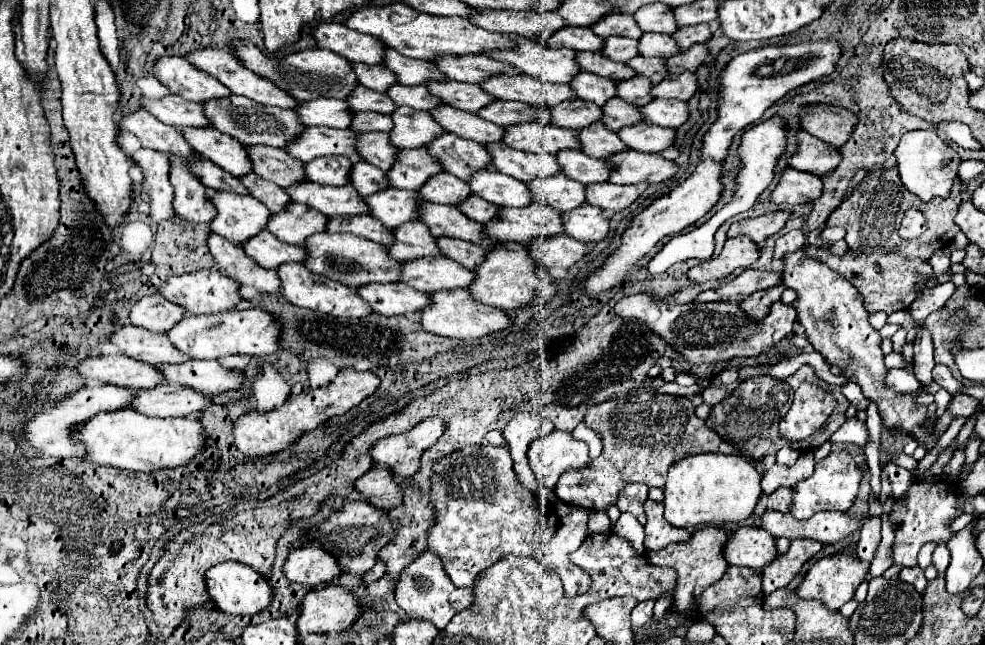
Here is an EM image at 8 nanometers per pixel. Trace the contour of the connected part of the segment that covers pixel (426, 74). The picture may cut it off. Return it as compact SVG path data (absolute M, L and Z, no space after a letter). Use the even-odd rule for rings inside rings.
M386 49L384 65L390 71L394 71L398 77L398 83L404 83L404 85L424 85L428 81L448 81L448 77L434 63L420 61L420 59L404 59L404 55L392 49Z

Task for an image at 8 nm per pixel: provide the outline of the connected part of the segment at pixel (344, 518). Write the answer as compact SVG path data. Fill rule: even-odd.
M346 499L340 511L336 511L326 523L310 531L310 537L314 537L314 541L318 541L328 553L332 553L338 559L344 573L364 575L376 565L378 551L392 541L392 535L396 535L396 529L392 527L390 531L390 527L392 523L384 509L378 509L368 501Z

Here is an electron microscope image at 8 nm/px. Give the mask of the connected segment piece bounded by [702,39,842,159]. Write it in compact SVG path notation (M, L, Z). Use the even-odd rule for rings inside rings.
M818 39L818 41L802 41L796 45L760 47L734 57L720 75L718 119L704 137L702 159L708 157L724 159L738 131L742 131L750 123L760 121L764 111L776 101L780 101L786 93L834 73L840 55L842 55L842 45L838 39Z

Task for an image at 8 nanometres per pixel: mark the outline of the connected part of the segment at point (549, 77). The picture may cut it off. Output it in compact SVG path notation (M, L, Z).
M518 35L514 41L514 51L492 51L490 57L518 67L536 79L560 85L568 85L572 75L580 73L580 67L576 67L576 51L572 49L546 49L528 39L520 39Z

